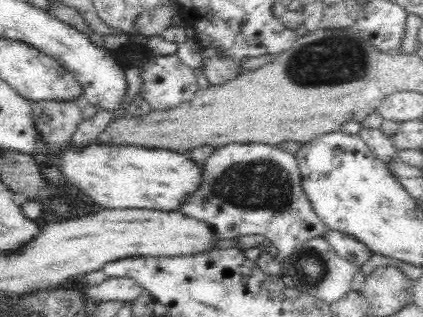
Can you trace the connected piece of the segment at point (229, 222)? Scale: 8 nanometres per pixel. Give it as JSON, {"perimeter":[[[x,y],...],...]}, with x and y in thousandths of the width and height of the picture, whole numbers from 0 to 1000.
{"perimeter":[[[548,451],[513,464],[475,524],[473,568],[463,593],[430,628],[414,666],[501,716],[504,757],[544,757],[582,741],[634,751],[641,773],[657,785],[655,814],[676,826],[719,763],[761,744],[775,726],[738,662],[733,634],[714,599],[702,524],[695,492],[657,457]]]}

